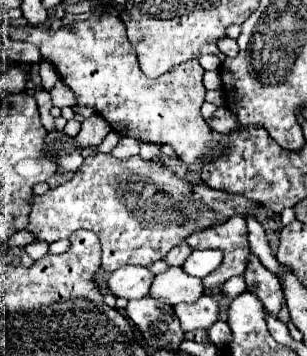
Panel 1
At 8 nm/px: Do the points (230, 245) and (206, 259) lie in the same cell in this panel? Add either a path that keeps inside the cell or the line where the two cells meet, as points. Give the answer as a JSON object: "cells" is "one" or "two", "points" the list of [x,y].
{"cells":"two","points":[[193,249],[216,249],[223,252],[223,260],[220,266],[202,279]]}

